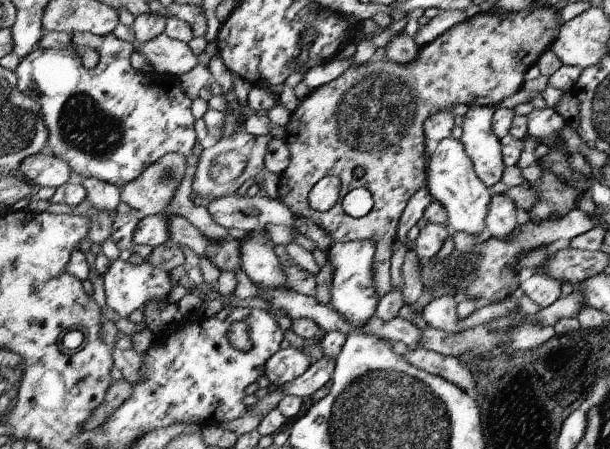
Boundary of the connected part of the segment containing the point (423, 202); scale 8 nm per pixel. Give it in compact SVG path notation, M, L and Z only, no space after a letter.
M427 180L420 187L420 190L413 194L412 198L408 199L397 228L397 240L402 242L408 250L414 250L414 246L412 246L408 238L408 231L424 216L426 207L433 200L434 198L427 187Z

